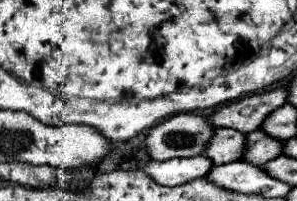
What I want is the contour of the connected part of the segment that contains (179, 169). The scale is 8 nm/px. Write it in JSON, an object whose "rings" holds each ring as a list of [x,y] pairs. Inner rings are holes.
{"rings":[[[207,155],[189,157],[189,159],[169,159],[169,161],[151,161],[145,167],[145,173],[161,185],[185,185],[193,179],[205,177],[213,169],[213,161]]]}

